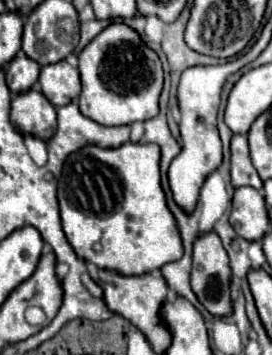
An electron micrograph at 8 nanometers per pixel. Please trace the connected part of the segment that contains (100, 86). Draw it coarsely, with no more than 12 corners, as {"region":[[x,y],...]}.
{"region":[[110,23],[80,51],[78,107],[104,125],[158,115],[162,63]]}

